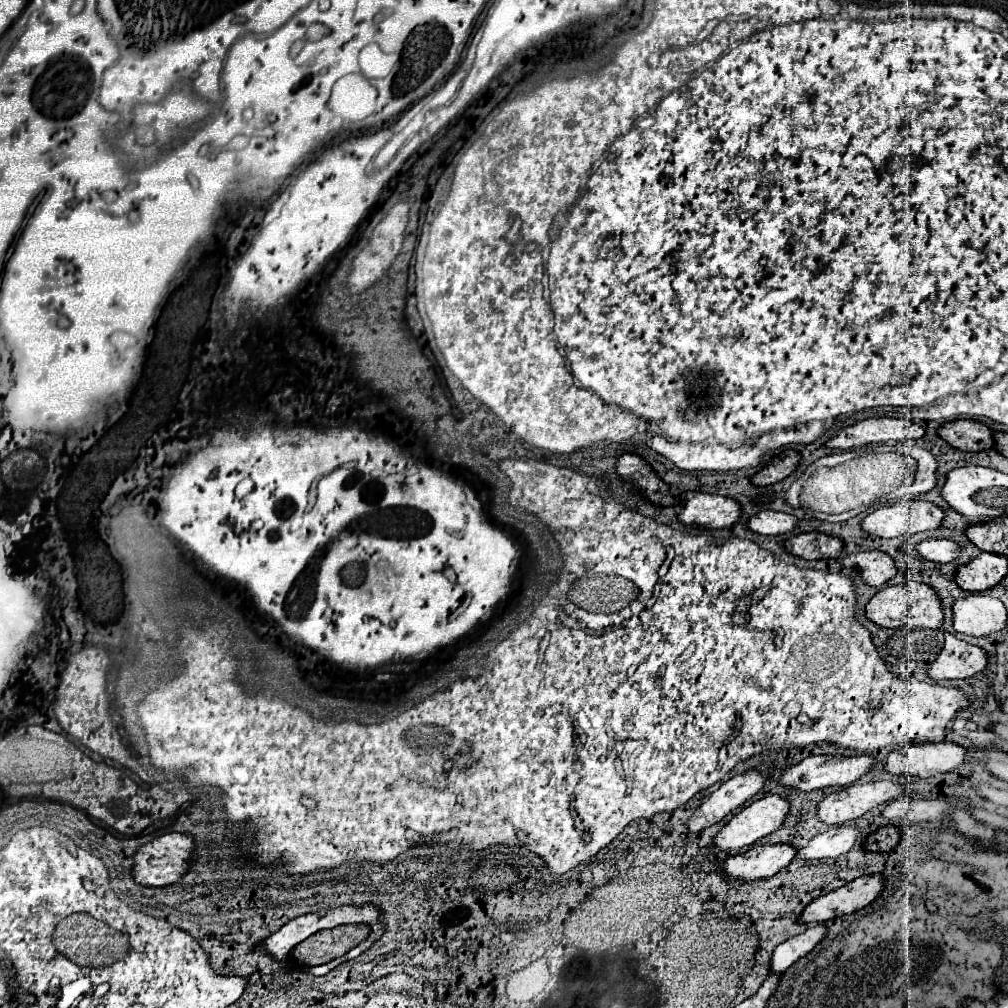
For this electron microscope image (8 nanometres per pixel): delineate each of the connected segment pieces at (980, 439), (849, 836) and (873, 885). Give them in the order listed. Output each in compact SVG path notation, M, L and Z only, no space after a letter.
M959 419L951 423L943 423L937 429L937 435L947 441L953 449L969 451L969 449L989 449L993 447L993 431L979 421Z
M831 827L829 831L815 835L803 849L795 853L795 859L811 861L811 859L827 859L839 857L847 853L859 839L861 831L855 827Z
M881 875L857 877L855 881L813 899L803 913L799 915L799 923L825 923L829 919L853 913L865 905L869 905L883 889Z

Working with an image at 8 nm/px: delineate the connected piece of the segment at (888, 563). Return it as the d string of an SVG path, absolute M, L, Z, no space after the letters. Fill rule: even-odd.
M861 551L861 553L853 553L853 555L845 555L841 559L841 565L859 571L863 583L867 583L871 587L881 587L891 577L895 577L893 559L881 551Z

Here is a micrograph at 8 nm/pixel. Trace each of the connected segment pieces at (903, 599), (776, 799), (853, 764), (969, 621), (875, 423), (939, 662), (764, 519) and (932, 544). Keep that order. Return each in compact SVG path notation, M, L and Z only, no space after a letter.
M903 583L895 587L885 587L873 599L865 605L865 617L871 619L879 627L901 627L901 625L911 625L911 627L929 627L929 629L939 629L943 623L943 611L937 593L925 585L925 583Z
M767 795L741 809L715 837L713 845L721 851L739 851L761 837L777 831L789 813L789 803L779 795Z
M815 755L807 757L797 765L781 771L779 785L799 791L815 791L823 787L843 787L865 775L875 763L869 755L841 757L841 755Z
M967 595L955 599L951 611L953 611L953 629L963 635L983 637L1001 631L1007 623L1007 609L997 597Z
M865 419L855 425L841 429L835 437L831 437L825 445L833 449L851 449L871 443L885 441L903 441L903 439L919 439L925 435L925 429L907 419Z
M945 633L945 647L937 659L929 665L927 675L937 683L943 679L969 679L983 671L987 665L987 655L981 647L969 645L951 633Z
M761 511L749 517L747 521L747 527L759 535L781 535L791 531L795 525L797 525L795 515L777 513L777 511Z
M925 539L921 543L915 543L911 549L911 553L933 563L949 563L959 557L959 551L959 545L949 539Z

